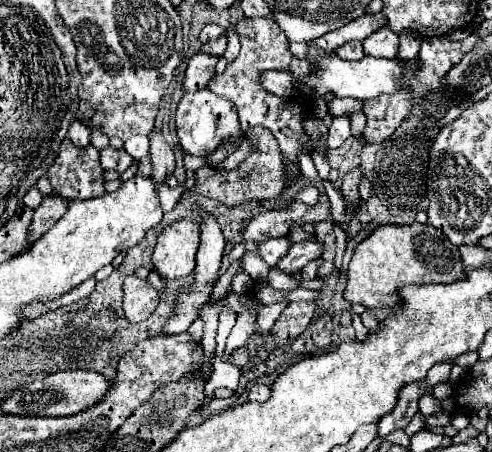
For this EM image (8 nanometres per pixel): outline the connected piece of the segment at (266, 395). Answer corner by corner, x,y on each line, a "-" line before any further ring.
256,385
256,387
252,387
252,389
250,389
248,397
250,397
250,401
264,403
266,399
270,399
270,387
266,387
266,385

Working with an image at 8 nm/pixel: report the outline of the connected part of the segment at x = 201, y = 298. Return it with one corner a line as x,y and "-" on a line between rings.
204,215
204,221
200,223
200,229
202,229
202,239
200,239
200,247
198,247
198,253
196,253
196,269
194,269
194,281
190,285
184,285
178,289
176,293
176,299
174,299
174,305
172,305
172,311
174,315
164,323
162,327
162,335
178,335
178,333
184,333
188,331
188,327
200,317
200,307
204,303
208,303
210,299
210,293
214,291
216,287
216,281
218,281
218,271
222,267
222,251
224,251
224,235
218,227
218,223
210,217
210,215

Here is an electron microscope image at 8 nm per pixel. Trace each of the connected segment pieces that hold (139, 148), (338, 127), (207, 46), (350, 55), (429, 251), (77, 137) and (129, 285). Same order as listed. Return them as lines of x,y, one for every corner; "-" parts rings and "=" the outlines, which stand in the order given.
130,137
130,139
124,143
124,149
126,149
126,153
128,153
132,159
140,161
142,157
148,155
148,137
=
342,115
342,117
334,119
334,121
332,121
332,125
330,125
328,147
330,147
330,149
340,147
348,137
350,137
350,123
348,123
348,117
346,117
346,115
=
222,33
218,39
214,41
208,41
202,45
202,51
208,53
208,55
224,55
226,51
226,33
=
348,41
342,47
336,49
336,55
340,59
362,59
364,51
362,51
362,43
360,41
=
412,223
406,227
386,225
372,231
372,235
356,247
348,267
344,299
368,309
394,309
400,305
398,289
404,285
454,283
462,279
466,279
466,269
462,265
460,251
442,235
442,231
428,223
=
72,121
70,125
70,131
68,131
68,137
70,141
76,145
76,147
86,147
90,145
90,129
80,123
80,121
=
136,275
126,277
124,281
124,313
130,323
146,321
160,301
160,293
144,279

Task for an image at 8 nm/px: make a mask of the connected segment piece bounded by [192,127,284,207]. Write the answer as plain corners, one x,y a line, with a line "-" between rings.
252,127
250,131
246,131
246,139
250,139
252,143
258,145
256,153
252,153
234,171
218,171
212,167
198,169
196,171
196,187
192,191
198,195
212,197
228,207
244,205
254,199
262,199
262,201
278,199
284,191
284,177
282,177
284,167
282,167
282,151
278,151
278,141
274,139
274,135
270,135
270,131
266,131
266,127

